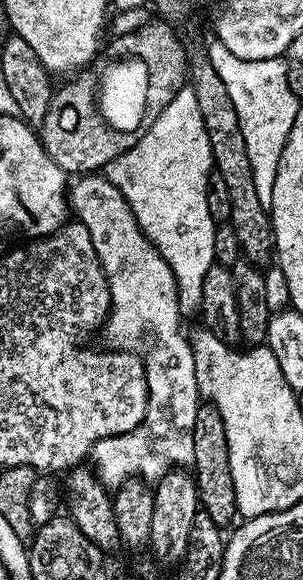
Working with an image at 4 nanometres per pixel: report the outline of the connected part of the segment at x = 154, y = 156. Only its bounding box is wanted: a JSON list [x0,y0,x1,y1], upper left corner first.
[103,87,217,318]

